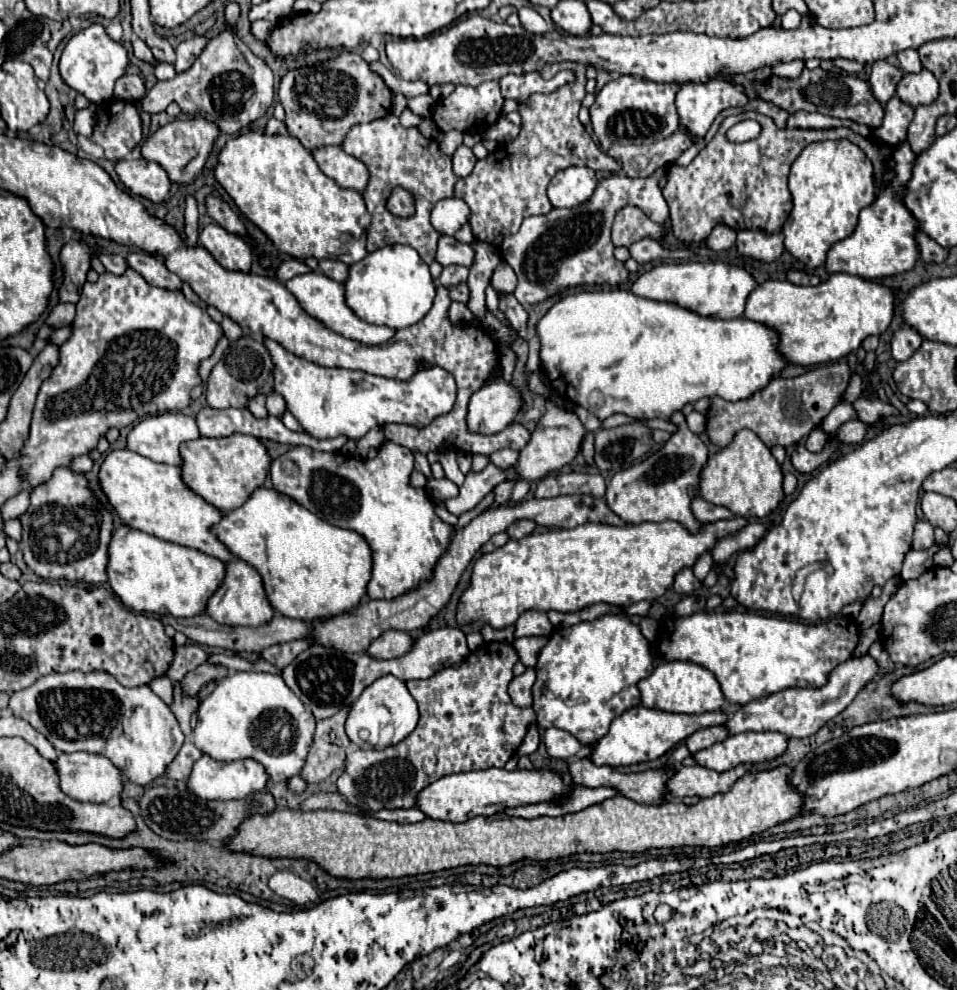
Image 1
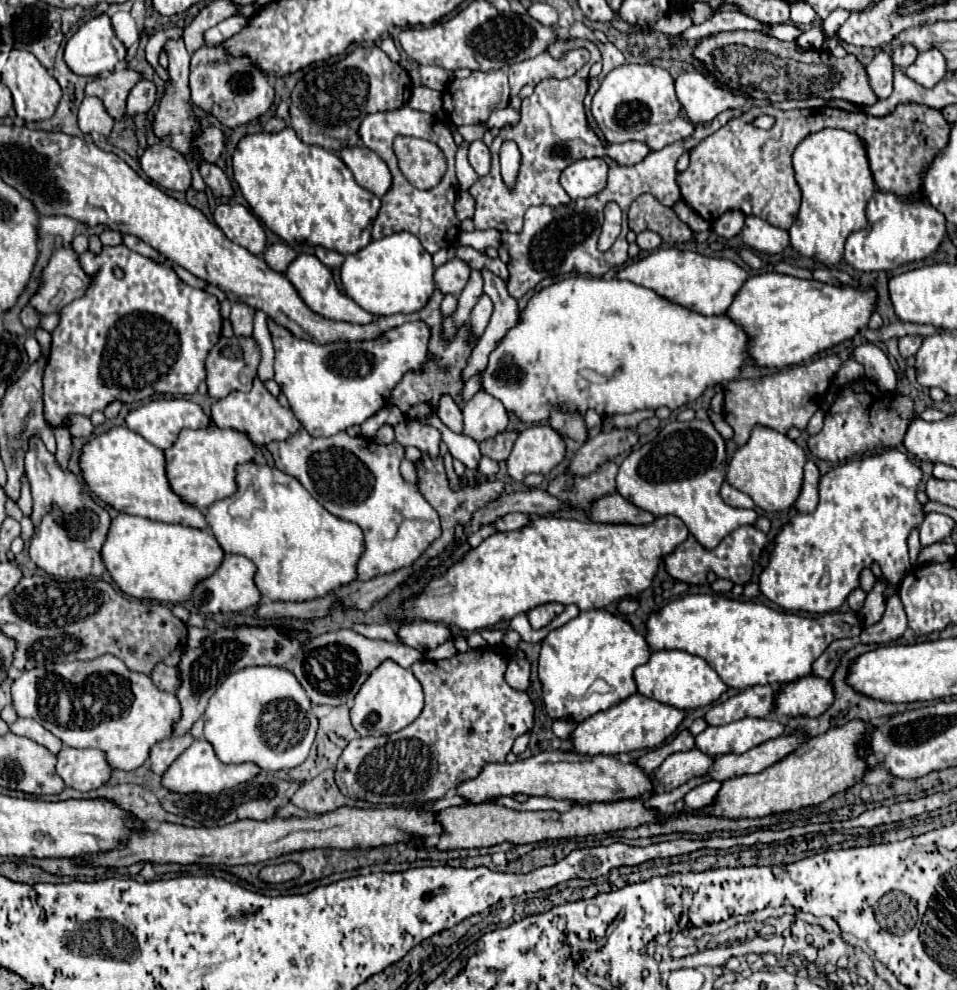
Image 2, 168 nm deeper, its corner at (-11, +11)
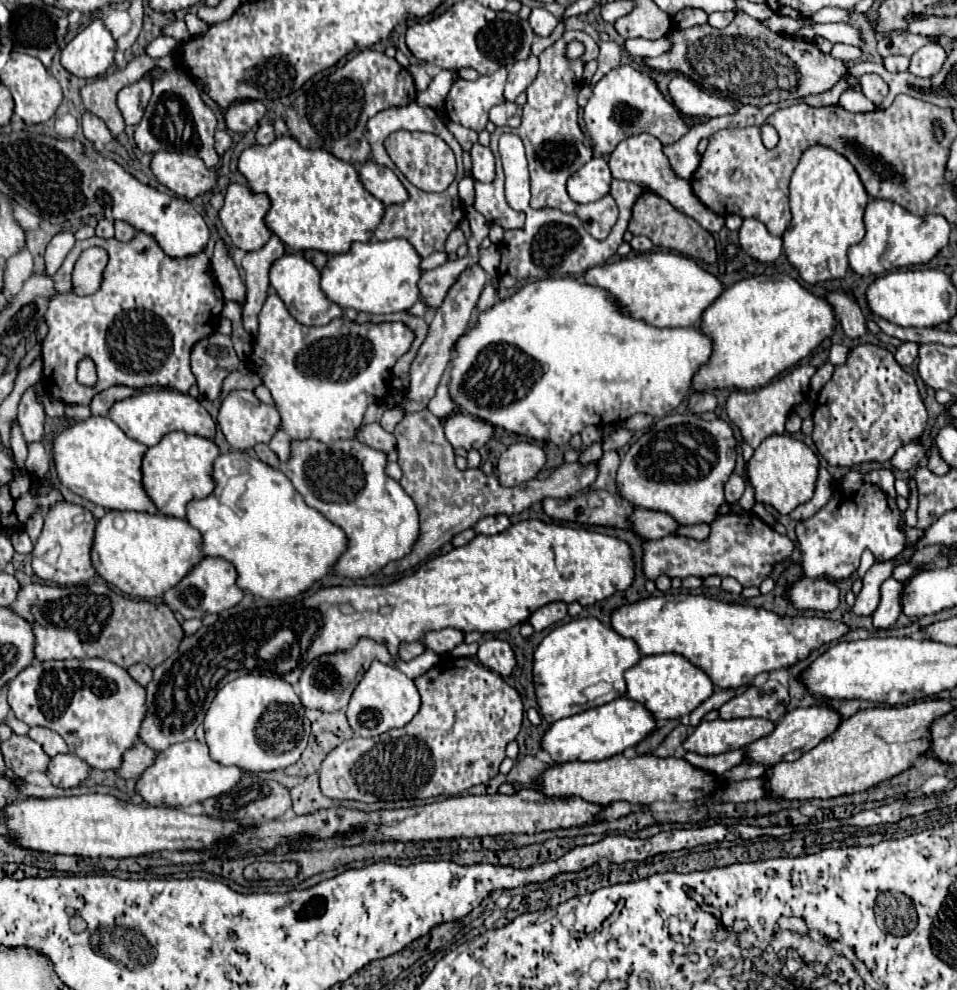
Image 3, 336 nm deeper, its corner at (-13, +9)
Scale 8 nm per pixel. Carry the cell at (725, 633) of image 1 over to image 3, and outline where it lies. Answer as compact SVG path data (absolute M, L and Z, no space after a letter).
M664 594L618 608L612 614L612 628L632 638L642 654L682 654L704 670L718 688L748 686L758 674L792 668L806 660L812 650L840 640L850 628L830 618L778 616L764 608L726 604L694 594Z

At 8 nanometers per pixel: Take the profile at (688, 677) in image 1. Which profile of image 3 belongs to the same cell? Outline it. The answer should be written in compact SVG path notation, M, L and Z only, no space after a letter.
M678 654L642 656L636 666L626 670L624 678L628 684L626 696L636 702L642 702L658 720L684 718L714 694L714 684L706 676L706 672L702 672L698 666L690 664L690 660Z

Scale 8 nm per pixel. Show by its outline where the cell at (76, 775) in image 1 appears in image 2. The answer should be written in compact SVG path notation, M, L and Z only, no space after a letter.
M64 746L58 754L56 772L66 786L88 792L100 788L110 778L112 768L104 762L104 754L100 754L100 750L78 750Z

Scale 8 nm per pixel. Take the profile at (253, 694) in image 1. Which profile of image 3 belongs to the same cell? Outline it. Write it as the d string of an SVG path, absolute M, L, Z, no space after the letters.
M246 674L246 676L240 676L228 682L224 688L218 690L214 702L210 704L206 712L204 730L206 730L206 742L210 748L210 756L218 764L238 766L248 772L272 772L272 770L282 770L300 760L308 744L310 720L306 720L304 706L298 694L294 692L292 684L286 684L286 680L282 678Z

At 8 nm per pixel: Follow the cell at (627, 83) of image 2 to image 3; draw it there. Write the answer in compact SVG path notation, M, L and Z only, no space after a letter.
M618 66L610 70L592 90L592 96L584 108L584 122L592 136L596 150L610 154L622 140L648 132L662 144L674 144L689 130L680 118L678 108L670 104L658 90L658 84L632 66Z

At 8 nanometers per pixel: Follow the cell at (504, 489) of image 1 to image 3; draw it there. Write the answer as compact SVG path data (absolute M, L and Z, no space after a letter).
M516 442L498 460L498 480L516 486L532 480L546 466L546 452L538 442Z

